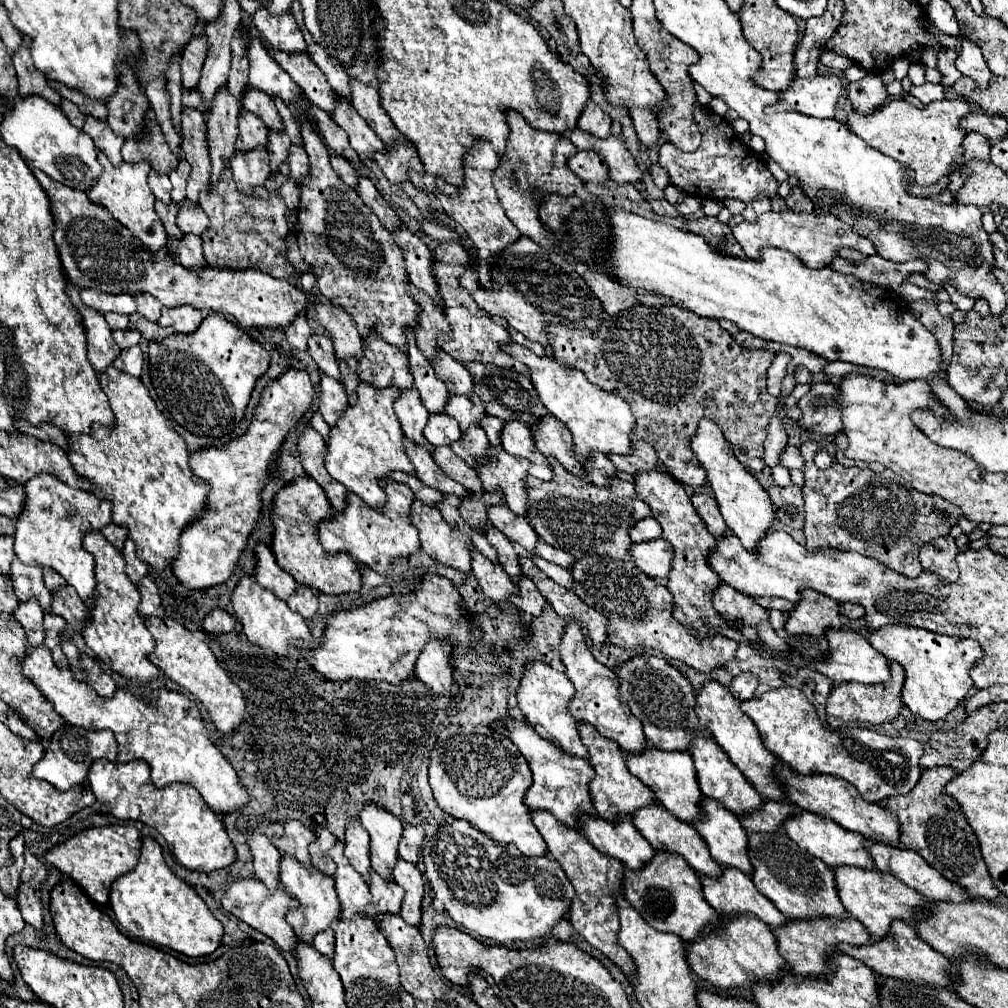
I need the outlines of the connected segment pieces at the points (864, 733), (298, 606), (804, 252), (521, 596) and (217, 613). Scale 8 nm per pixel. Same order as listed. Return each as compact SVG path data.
M776 688L760 698L742 702L742 712L756 724L766 750L780 762L800 774L830 774L848 780L868 802L880 802L888 796L908 794L918 778L918 760L924 752L918 740L892 738L870 728L848 728L844 732L826 730L814 706L798 688Z
M298 586L296 594L288 600L288 606L310 620L318 612L318 594L308 586Z
M784 212L784 214L762 214L754 224L742 222L734 228L734 236L738 244L744 248L746 256L752 260L760 260L760 250L770 246L770 248L780 248L796 254L800 260L804 260L812 268L824 268L828 262L838 258L838 250L842 248L854 248L866 256L876 254L872 242L868 242L864 236L852 232L848 226L844 226L838 218L832 214L804 214L804 212Z
M522 576L522 580L518 582L518 596L512 598L512 602L524 614L530 614L534 618L548 606L548 600L540 594L540 590L536 590L536 584L528 576Z
M214 608L202 622L202 630L206 630L208 634L222 634L222 632L230 632L234 628L234 618L220 610L220 608Z

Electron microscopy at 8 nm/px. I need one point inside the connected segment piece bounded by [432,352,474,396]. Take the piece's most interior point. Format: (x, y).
(457, 379)

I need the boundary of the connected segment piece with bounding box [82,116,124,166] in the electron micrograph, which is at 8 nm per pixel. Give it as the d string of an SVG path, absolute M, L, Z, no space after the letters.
M88 116L82 130L94 140L94 144L98 146L98 150L102 150L114 166L118 166L122 162L120 148L124 144L124 138L116 136L108 124L104 124L104 122Z

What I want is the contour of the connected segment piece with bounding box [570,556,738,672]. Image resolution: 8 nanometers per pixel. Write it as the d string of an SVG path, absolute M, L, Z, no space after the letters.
M586 556L580 558L570 570L576 578L576 594L610 620L608 638L614 646L632 650L636 654L652 654L654 650L666 658L676 658L698 672L716 670L716 666L724 666L734 660L738 648L736 642L720 634L712 638L700 638L694 630L682 626L672 616L674 606L668 588L656 584L642 570L636 570L632 562Z

